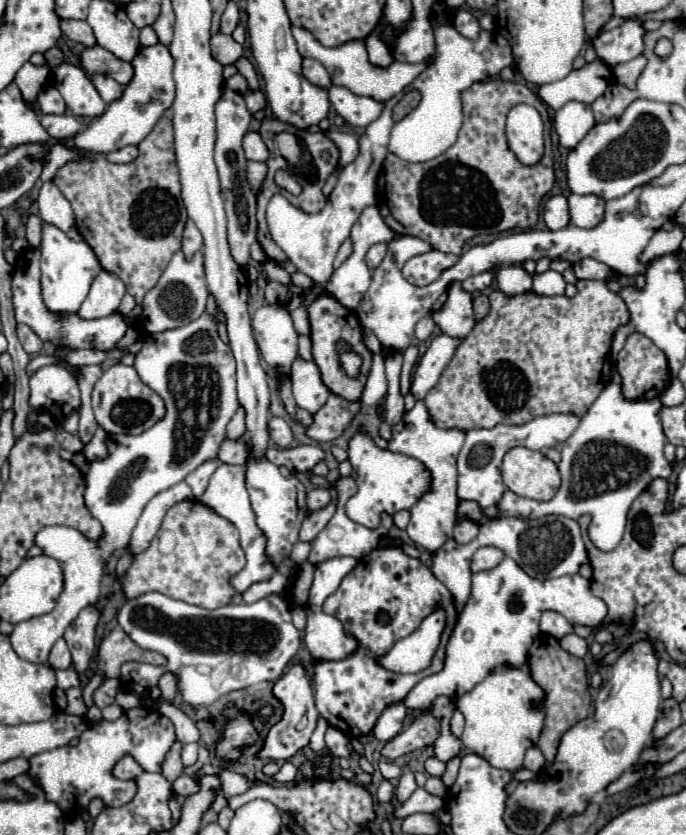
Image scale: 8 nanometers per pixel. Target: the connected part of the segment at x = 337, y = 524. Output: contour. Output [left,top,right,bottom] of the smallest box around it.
[308,477,394,565]

